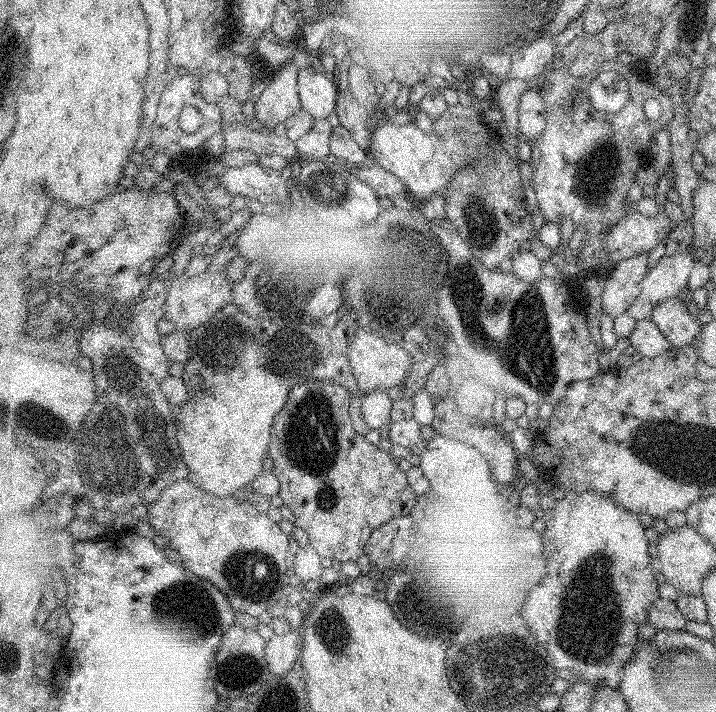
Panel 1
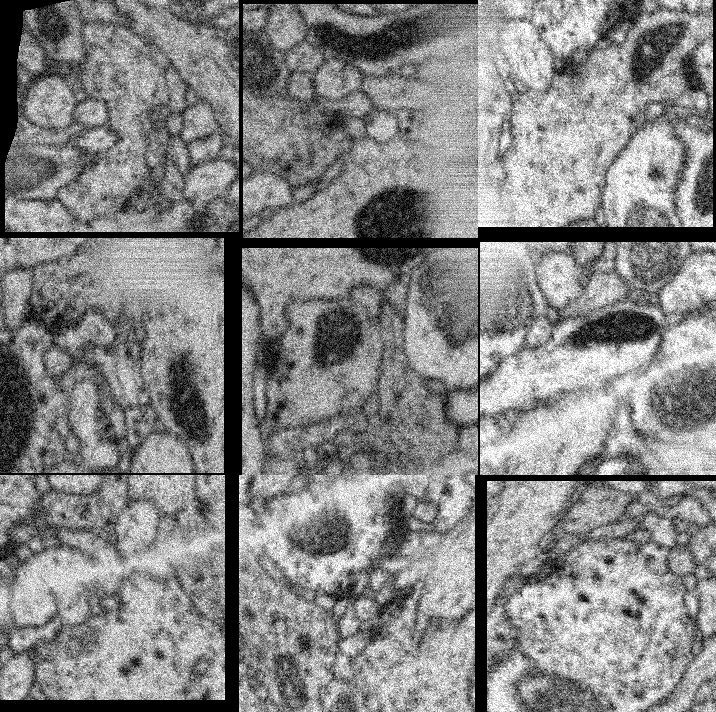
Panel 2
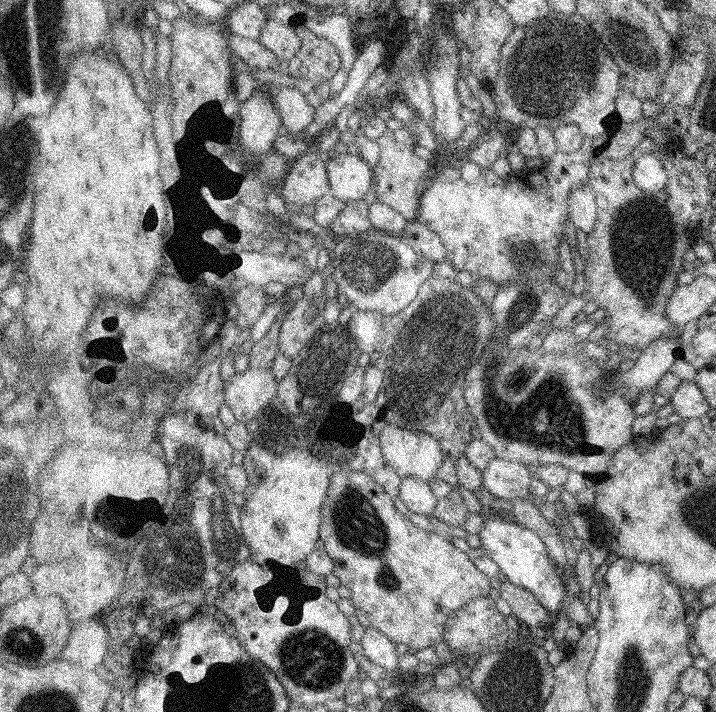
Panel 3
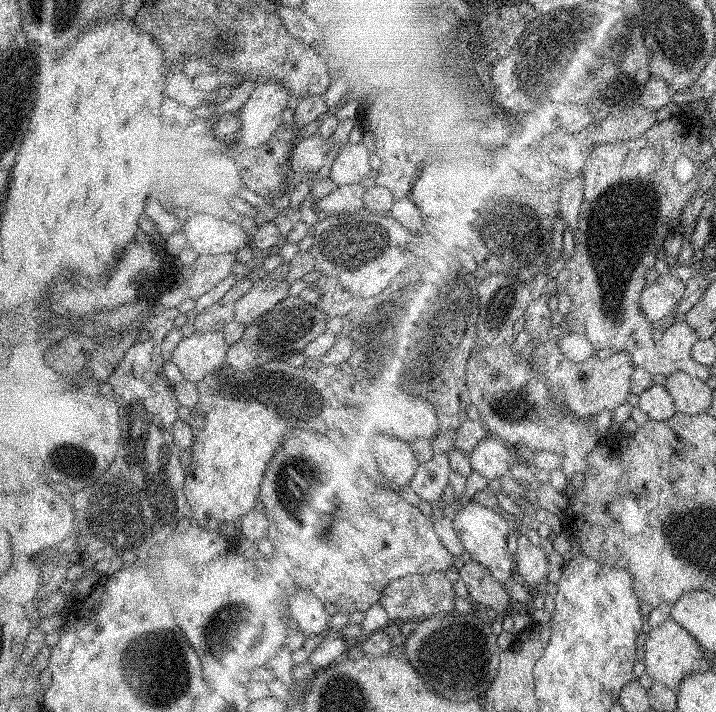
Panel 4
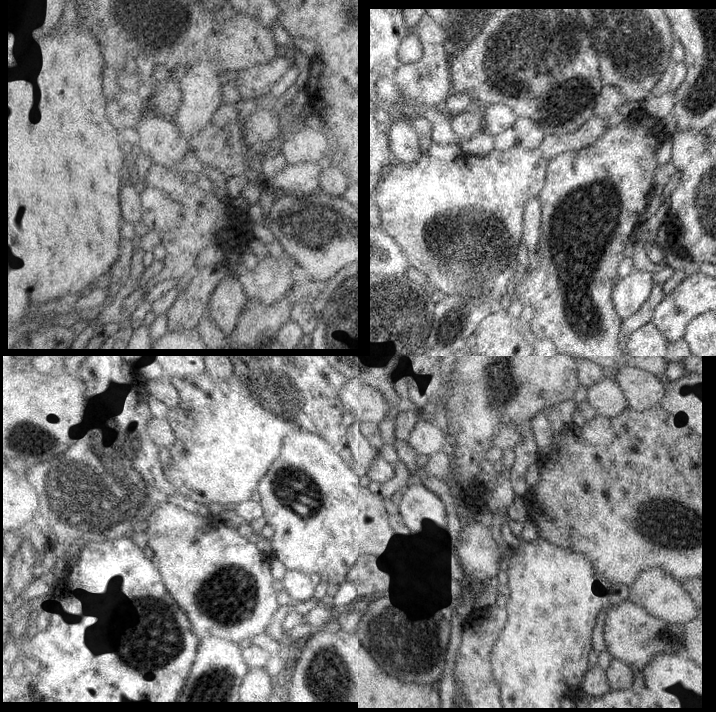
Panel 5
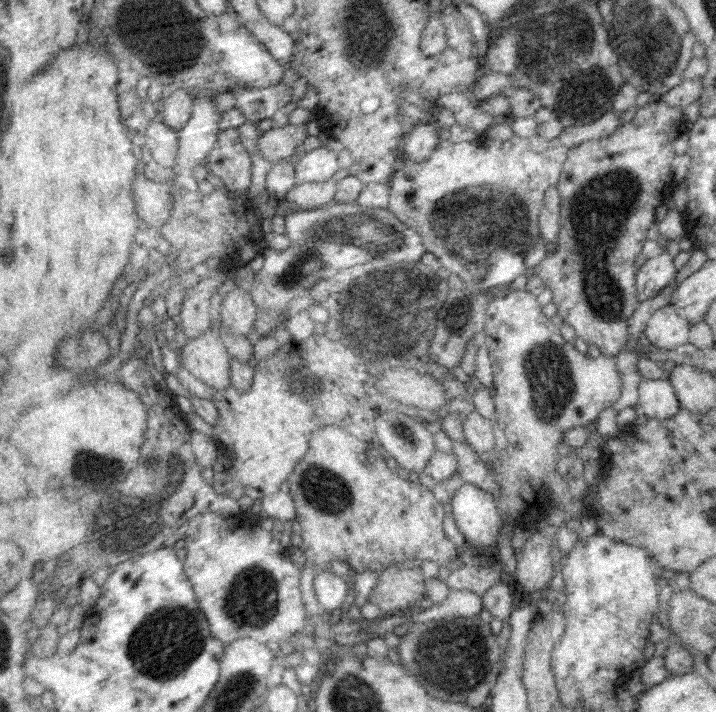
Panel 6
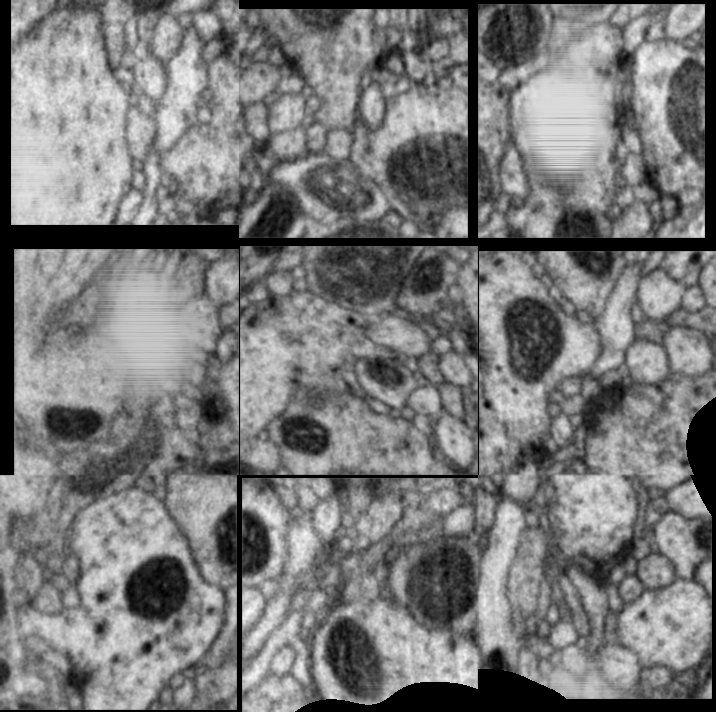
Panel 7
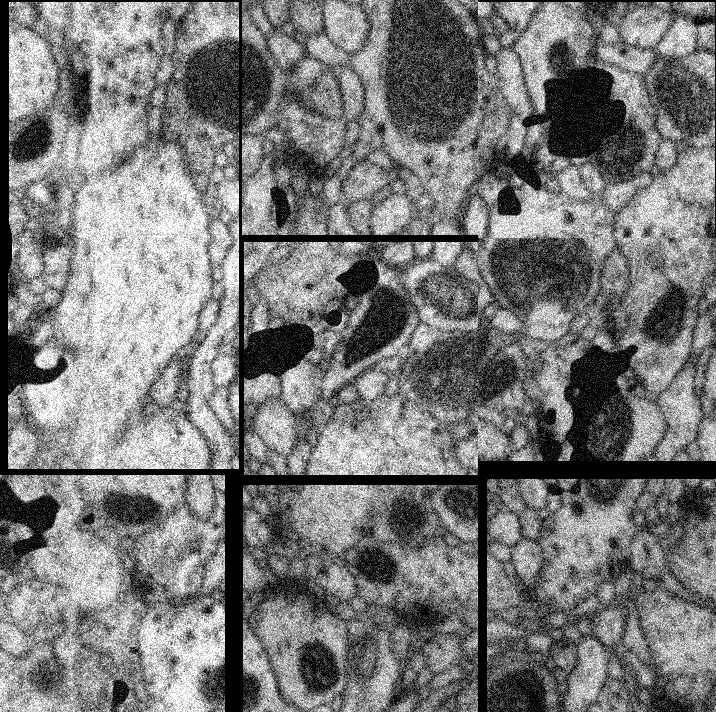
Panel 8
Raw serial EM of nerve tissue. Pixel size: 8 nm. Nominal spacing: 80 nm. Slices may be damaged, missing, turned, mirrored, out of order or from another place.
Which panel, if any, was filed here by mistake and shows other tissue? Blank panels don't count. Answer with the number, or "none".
2

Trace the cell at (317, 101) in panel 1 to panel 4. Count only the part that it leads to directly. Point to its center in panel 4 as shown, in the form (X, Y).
(352, 165)

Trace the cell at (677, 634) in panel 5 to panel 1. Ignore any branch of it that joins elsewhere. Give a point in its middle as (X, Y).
(685, 558)

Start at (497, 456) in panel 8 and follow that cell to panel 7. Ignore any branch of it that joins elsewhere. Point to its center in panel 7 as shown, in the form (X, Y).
(395, 333)

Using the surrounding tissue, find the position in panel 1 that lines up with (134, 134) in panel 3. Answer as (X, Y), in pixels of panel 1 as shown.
(126, 45)

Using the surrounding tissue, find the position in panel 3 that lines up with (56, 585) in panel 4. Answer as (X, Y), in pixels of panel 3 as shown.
(123, 644)

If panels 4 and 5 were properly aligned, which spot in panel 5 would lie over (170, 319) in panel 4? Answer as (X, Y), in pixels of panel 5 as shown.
(147, 309)

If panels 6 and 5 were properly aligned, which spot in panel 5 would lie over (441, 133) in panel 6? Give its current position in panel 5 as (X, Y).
(423, 147)

